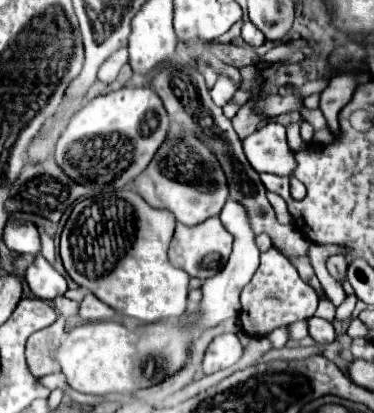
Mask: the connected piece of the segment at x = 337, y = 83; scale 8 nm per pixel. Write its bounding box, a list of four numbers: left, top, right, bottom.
[320,74,356,134]

